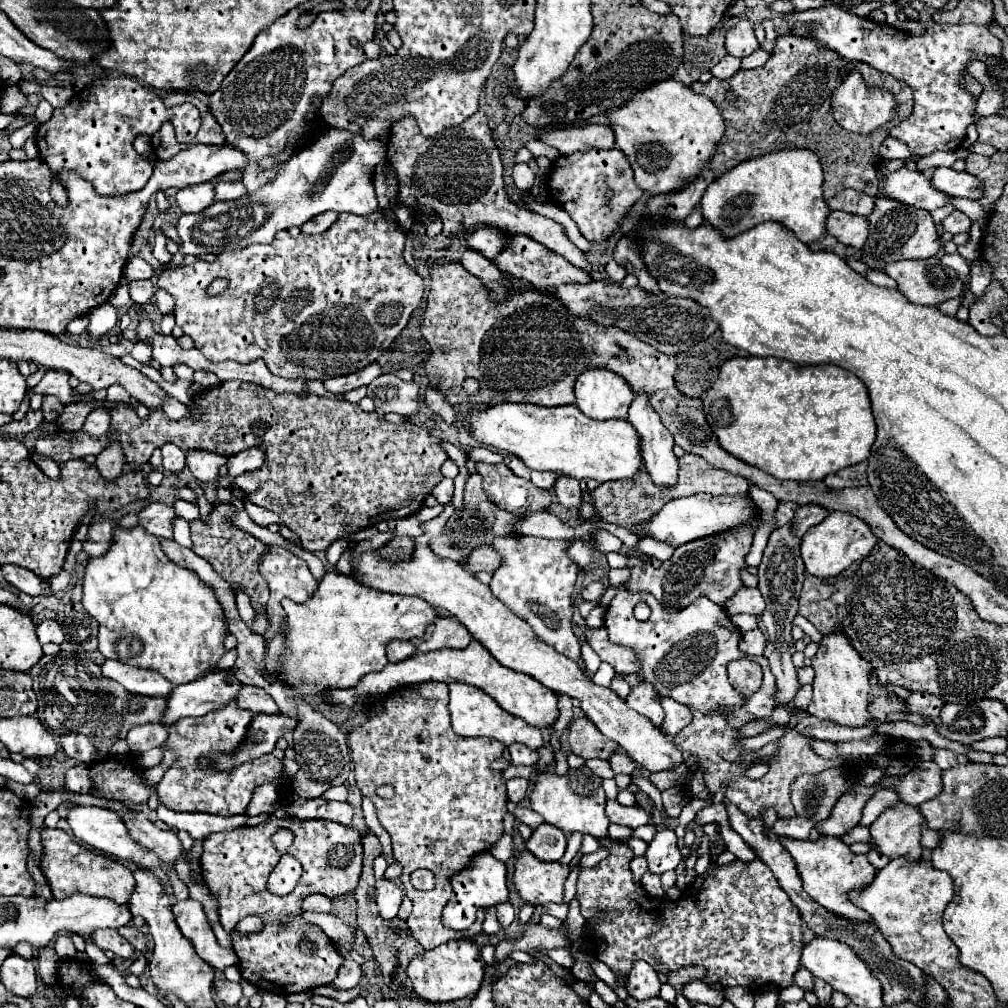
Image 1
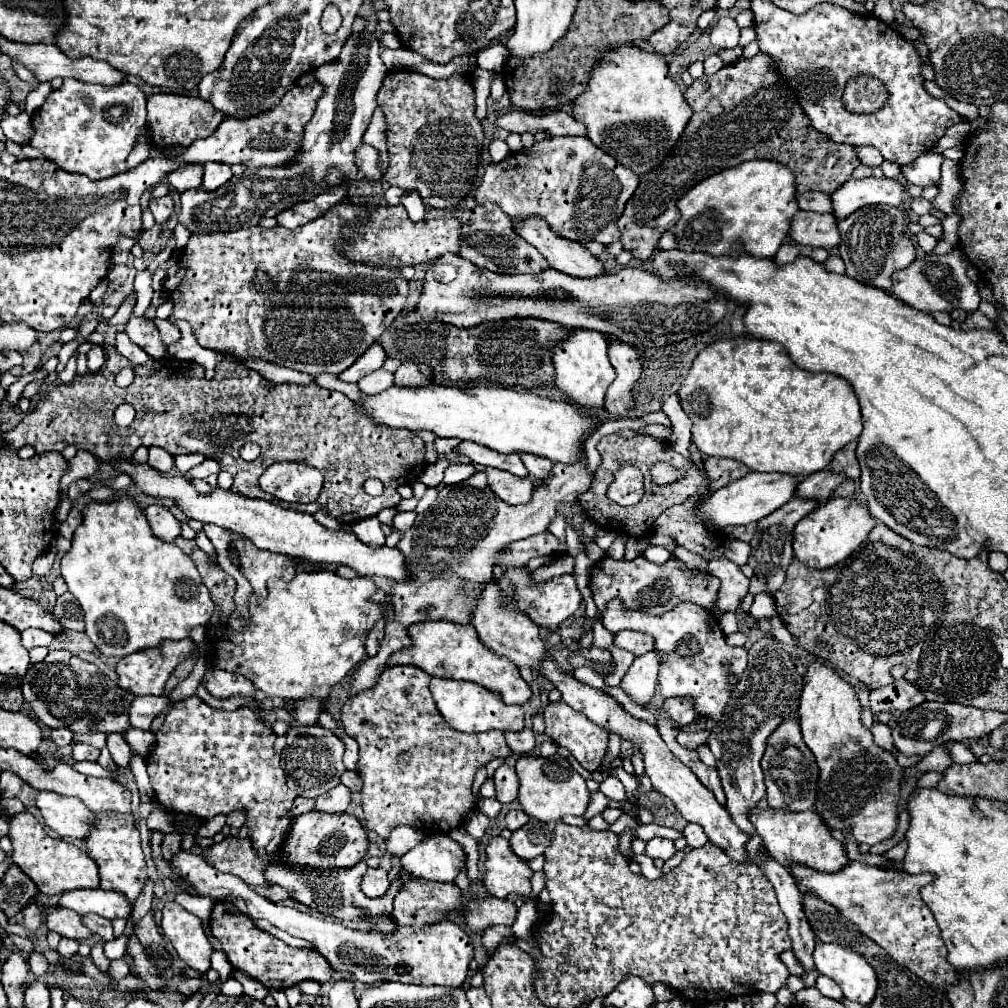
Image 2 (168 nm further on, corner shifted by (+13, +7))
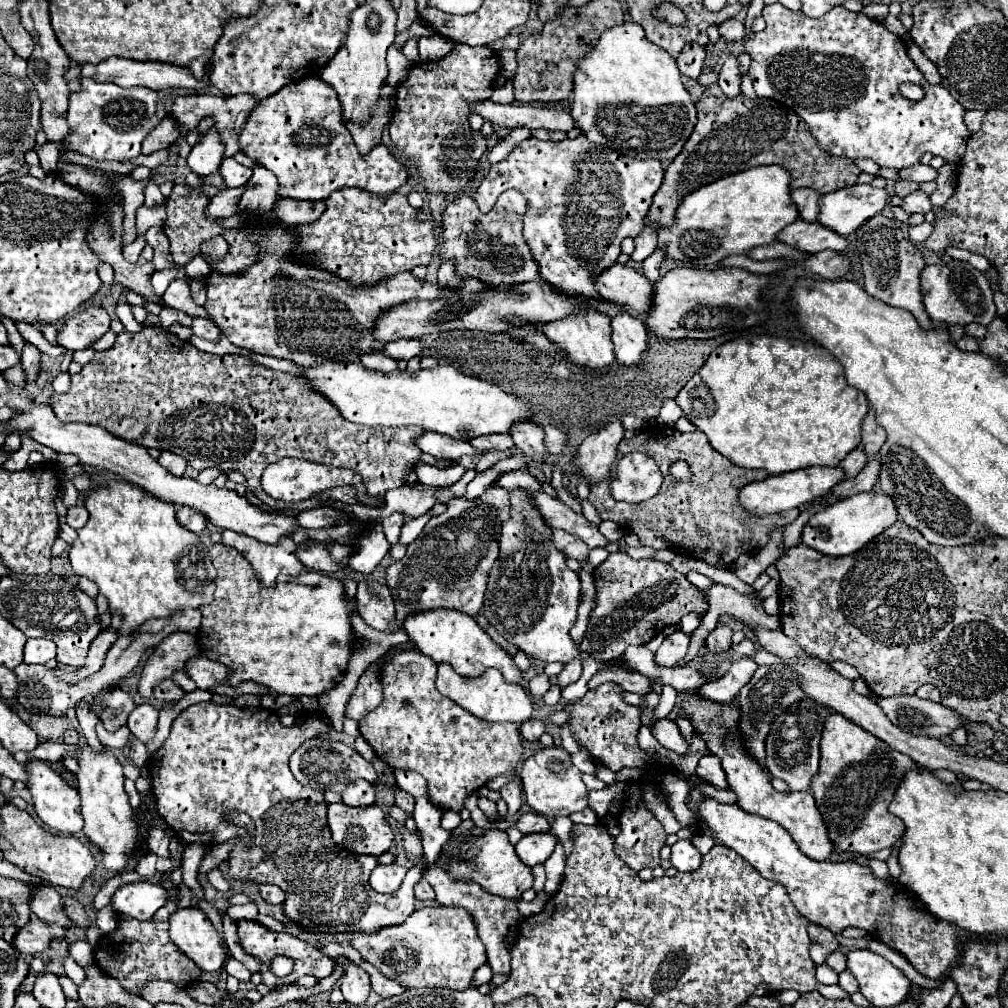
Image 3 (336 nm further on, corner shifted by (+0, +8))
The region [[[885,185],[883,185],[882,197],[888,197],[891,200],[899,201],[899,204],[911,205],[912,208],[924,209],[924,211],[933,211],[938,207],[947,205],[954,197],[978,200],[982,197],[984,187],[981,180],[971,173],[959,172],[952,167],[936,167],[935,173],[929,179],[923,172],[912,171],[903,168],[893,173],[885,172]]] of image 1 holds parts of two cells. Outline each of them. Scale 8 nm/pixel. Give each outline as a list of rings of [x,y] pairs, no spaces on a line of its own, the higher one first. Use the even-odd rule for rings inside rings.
[[[903,168],[893,173],[885,172],[885,185],[882,197],[899,201],[899,204],[911,205],[912,208],[933,211],[947,205],[952,198],[936,192],[923,172]]]
[[[936,167],[930,182],[936,192],[944,193],[944,196],[950,198],[978,200],[984,192],[979,178],[971,173],[955,171],[952,167]]]

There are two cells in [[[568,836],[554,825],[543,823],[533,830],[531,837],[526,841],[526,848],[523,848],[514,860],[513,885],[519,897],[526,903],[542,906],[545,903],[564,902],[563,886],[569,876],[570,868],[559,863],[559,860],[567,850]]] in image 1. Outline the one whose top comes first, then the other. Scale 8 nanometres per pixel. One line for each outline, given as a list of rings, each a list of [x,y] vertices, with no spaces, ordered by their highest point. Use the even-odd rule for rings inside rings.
[[[543,823],[533,830],[531,837],[526,841],[526,848],[541,861],[559,862],[567,850],[568,836],[554,825]]]
[[[523,848],[514,860],[513,885],[519,897],[533,905],[563,903],[565,880],[570,868],[558,861],[544,862],[527,848]]]

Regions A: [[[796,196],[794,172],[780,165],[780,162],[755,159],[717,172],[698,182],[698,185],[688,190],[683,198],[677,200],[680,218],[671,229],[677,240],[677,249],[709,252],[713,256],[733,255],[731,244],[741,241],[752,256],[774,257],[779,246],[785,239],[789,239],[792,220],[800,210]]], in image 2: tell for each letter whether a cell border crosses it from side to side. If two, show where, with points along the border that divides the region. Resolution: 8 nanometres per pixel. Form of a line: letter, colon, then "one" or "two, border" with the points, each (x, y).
A: one

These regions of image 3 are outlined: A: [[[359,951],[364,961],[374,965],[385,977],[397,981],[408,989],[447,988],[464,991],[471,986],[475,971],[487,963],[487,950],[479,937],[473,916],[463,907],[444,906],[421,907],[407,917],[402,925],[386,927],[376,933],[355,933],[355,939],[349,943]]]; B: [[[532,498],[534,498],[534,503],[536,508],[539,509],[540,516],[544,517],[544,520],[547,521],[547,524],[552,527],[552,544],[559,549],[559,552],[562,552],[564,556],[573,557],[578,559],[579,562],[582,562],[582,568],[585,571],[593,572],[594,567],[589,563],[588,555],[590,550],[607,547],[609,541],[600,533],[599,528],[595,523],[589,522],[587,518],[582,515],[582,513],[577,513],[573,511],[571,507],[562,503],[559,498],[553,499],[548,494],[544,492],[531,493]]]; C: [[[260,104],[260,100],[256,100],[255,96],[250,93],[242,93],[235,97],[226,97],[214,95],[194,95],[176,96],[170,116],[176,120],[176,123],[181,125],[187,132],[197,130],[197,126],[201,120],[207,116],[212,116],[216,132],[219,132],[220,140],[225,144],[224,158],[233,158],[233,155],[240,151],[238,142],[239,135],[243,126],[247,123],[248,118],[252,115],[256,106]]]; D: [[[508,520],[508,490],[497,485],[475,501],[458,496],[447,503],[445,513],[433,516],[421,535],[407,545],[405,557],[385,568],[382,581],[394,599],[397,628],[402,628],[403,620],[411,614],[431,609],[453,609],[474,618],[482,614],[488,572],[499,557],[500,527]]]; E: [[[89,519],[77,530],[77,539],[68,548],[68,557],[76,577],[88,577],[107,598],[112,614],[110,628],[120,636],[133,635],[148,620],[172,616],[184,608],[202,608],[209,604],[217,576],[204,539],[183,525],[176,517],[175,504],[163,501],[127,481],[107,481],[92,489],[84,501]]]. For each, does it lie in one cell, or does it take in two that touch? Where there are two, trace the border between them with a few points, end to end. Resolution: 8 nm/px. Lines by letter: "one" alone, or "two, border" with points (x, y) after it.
A: one
B: two, border (554, 530), (566, 530), (577, 536), (589, 550)
C: one
D: one
E: one

